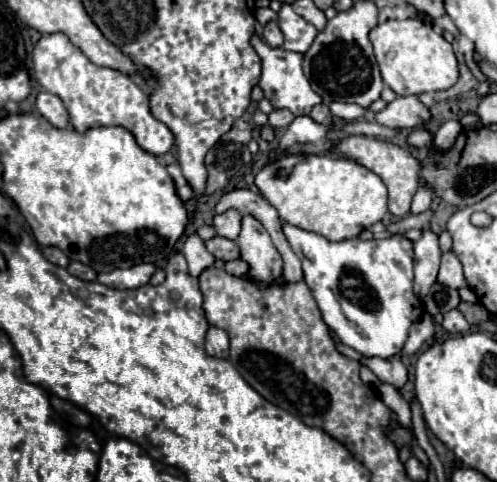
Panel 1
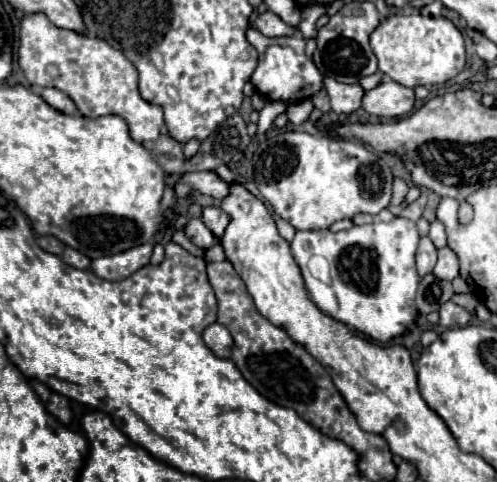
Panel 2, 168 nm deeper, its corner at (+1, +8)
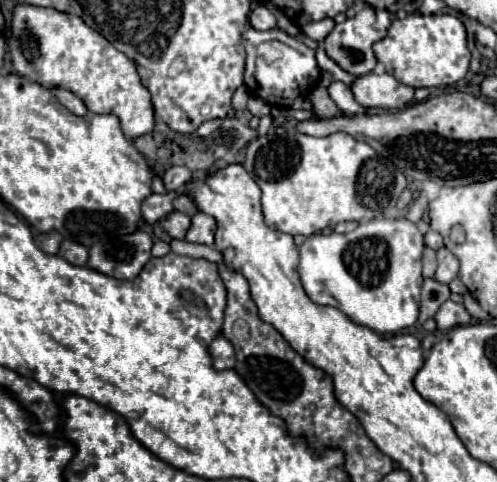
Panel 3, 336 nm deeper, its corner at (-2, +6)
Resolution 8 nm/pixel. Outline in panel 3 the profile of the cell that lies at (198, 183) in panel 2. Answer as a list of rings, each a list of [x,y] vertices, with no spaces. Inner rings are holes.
[[[172,166],[170,170],[166,170],[162,180],[168,190],[180,190],[186,182],[192,180],[192,172],[186,170],[186,166]]]

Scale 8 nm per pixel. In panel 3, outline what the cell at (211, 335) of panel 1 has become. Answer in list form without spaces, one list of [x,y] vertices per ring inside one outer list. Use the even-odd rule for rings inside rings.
[[[218,334],[214,338],[214,342],[210,344],[210,356],[212,356],[212,362],[214,362],[214,368],[216,370],[226,370],[226,368],[234,368],[236,364],[236,358],[234,358],[234,348],[232,344],[222,336]]]

